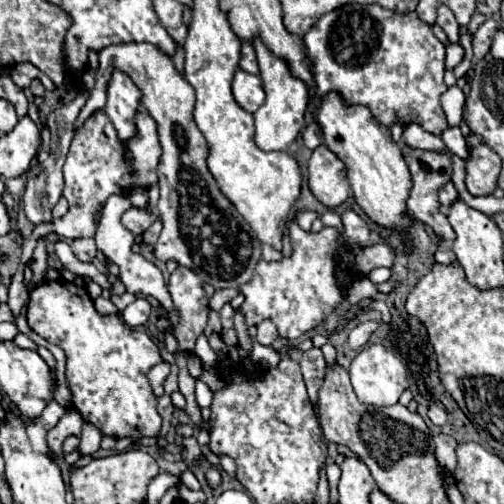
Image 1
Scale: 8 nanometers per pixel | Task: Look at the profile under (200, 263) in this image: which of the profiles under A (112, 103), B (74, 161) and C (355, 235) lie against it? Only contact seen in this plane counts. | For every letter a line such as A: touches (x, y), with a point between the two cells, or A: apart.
A: touches (132, 82)
B: touches (158, 140)
C: touches (251, 276)

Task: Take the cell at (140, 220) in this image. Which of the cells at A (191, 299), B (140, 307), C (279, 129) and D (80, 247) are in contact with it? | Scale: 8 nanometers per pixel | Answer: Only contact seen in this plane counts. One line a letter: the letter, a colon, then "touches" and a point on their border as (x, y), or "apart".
A: apart
B: apart
C: apart
D: apart

